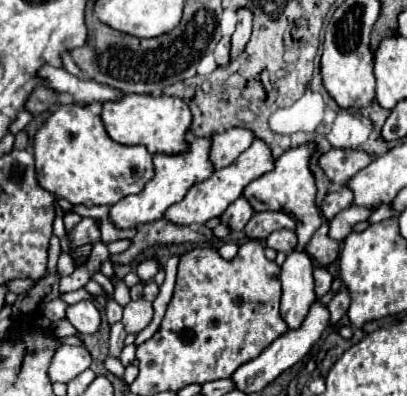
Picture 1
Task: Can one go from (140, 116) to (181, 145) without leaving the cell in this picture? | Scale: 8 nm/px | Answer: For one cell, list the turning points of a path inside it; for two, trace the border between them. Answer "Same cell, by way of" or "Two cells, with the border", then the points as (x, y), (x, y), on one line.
Same cell, by way of (163, 128)

